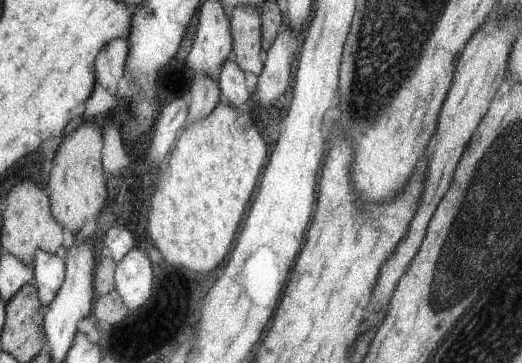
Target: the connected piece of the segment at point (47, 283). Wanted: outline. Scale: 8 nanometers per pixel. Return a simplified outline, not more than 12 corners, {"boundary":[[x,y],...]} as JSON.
{"boundary":[[38,250],[32,263],[34,283],[47,307],[64,279],[64,261]]}

